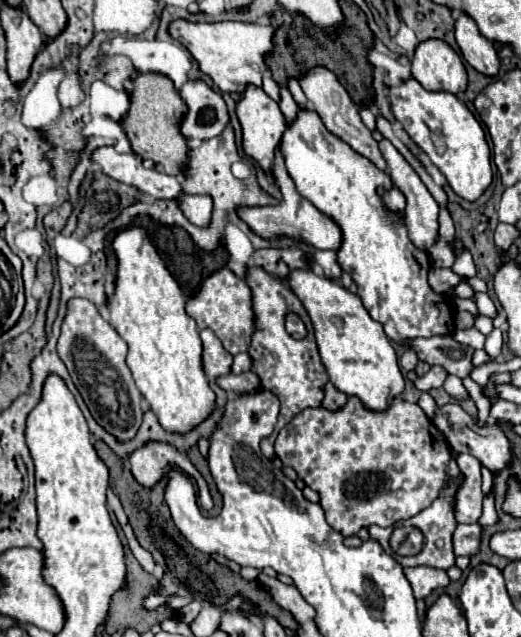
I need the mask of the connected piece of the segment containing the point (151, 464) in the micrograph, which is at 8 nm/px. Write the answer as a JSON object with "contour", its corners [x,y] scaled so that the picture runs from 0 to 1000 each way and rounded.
{"contour":[[[284,692],[273,705],[253,708],[242,717],[242,724],[250,727],[257,752],[280,765],[292,765],[319,743],[322,733],[342,733],[365,752],[372,752],[372,758],[380,765],[380,790],[392,799],[407,799],[407,780],[403,780],[392,749],[369,730],[369,724],[357,717],[357,711],[338,705],[334,699],[315,695],[315,692]]]}

